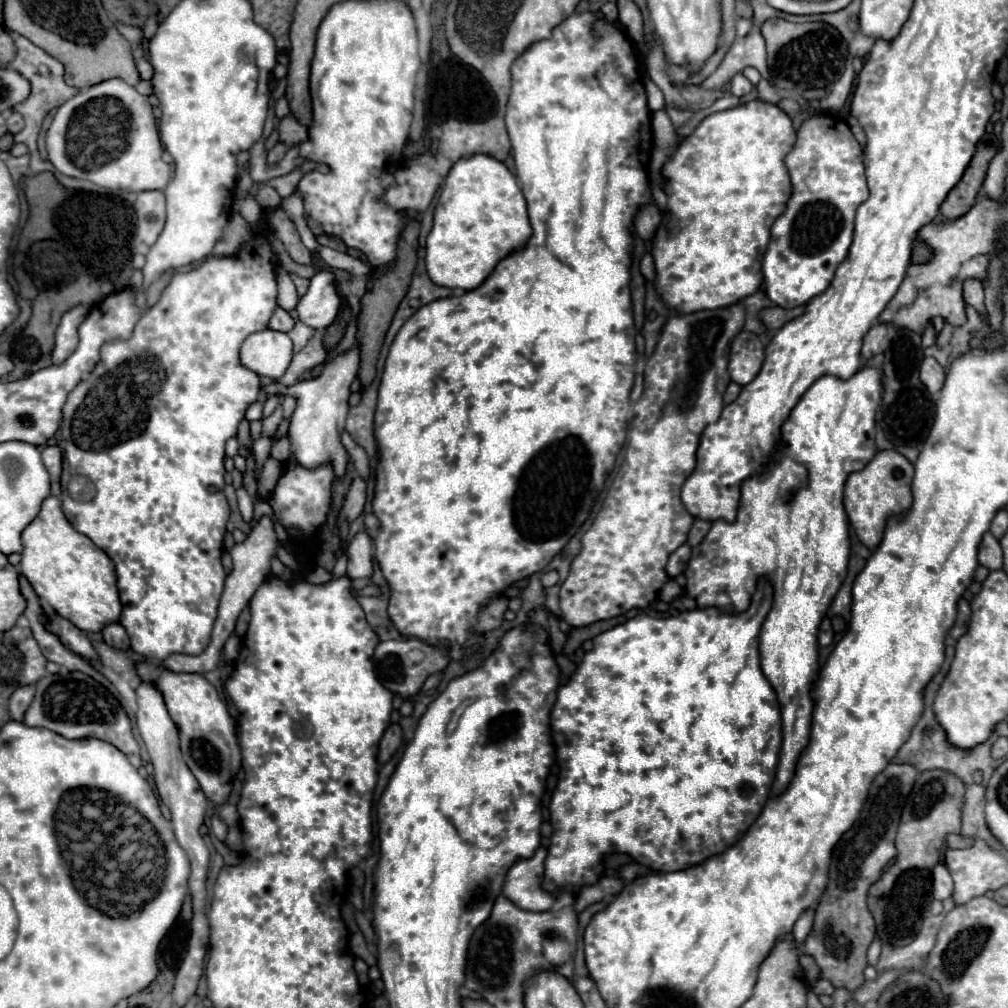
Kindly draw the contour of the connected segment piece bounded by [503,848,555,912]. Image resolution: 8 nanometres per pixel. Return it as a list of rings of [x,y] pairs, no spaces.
[[[539,848],[533,854],[533,858],[519,860],[517,864],[513,864],[505,876],[503,894],[523,910],[545,912],[555,902],[555,894],[549,894],[541,888],[541,872],[545,856],[547,850]]]

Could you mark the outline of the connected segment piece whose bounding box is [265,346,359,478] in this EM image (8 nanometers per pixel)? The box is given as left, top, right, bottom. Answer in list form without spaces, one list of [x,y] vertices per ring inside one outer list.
[[[351,346],[349,350],[333,356],[329,362],[325,362],[323,372],[317,378],[301,380],[295,386],[289,387],[285,387],[277,381],[266,386],[268,396],[289,394],[289,396],[297,398],[297,408],[291,416],[289,438],[291,438],[291,454],[301,466],[317,468],[325,462],[331,462],[335,468],[335,474],[339,478],[345,476],[347,452],[345,452],[339,436],[345,428],[345,418],[349,412],[351,382],[355,380],[357,370],[359,370],[359,346]]]

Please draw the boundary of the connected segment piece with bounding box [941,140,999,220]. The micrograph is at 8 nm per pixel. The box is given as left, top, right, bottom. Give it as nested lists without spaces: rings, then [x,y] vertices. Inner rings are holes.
[[[983,140],[977,144],[977,152],[971,160],[971,164],[967,166],[963,178],[959,180],[959,184],[947,194],[947,198],[941,204],[941,214],[947,220],[955,220],[959,216],[963,216],[965,212],[969,212],[969,208],[975,204],[977,194],[981,190],[981,184],[985,180],[985,172],[989,162],[993,160],[993,156],[999,152],[999,142],[989,142]]]

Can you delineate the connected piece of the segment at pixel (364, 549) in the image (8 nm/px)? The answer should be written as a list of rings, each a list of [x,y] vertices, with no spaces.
[[[359,532],[347,548],[347,576],[369,578],[373,574],[373,542],[367,532]]]

